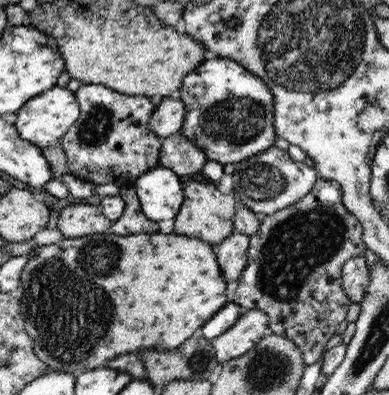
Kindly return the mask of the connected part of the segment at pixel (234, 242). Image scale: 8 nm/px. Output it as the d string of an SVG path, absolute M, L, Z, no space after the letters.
M238 231L215 247L220 271L227 284L235 283L248 262L250 236Z

